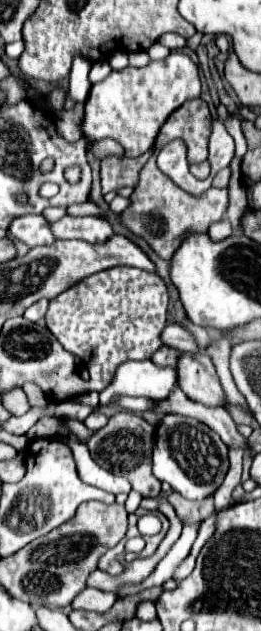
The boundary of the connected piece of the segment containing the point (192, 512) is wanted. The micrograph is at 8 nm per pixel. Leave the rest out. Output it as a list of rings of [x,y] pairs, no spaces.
[[[172,493],[172,495],[168,497],[168,503],[176,509],[176,515],[180,517],[180,521],[182,521],[184,525],[200,523],[200,521],[204,521],[208,515],[214,513],[214,503],[212,503],[212,499],[210,499],[210,501],[196,503],[196,501],[186,501],[180,493]]]

